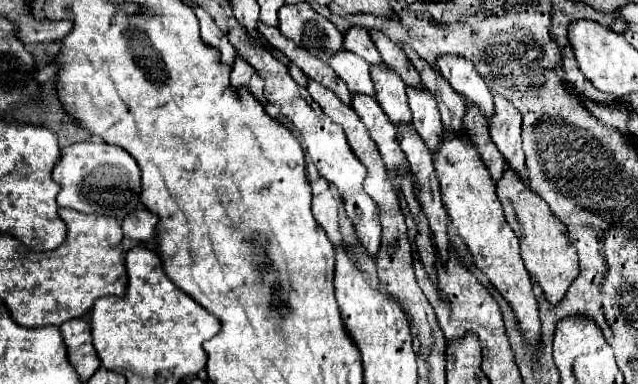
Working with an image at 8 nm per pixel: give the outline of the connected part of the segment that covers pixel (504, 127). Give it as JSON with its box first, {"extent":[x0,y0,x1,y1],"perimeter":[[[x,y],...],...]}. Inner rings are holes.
{"extent":[490,95,526,175],"perimeter":[[[494,95],[494,105],[496,105],[496,113],[494,113],[494,121],[490,121],[492,139],[498,151],[504,155],[508,167],[518,175],[522,175],[526,163],[524,163],[524,151],[520,139],[520,131],[522,131],[520,113],[504,97]]]}

